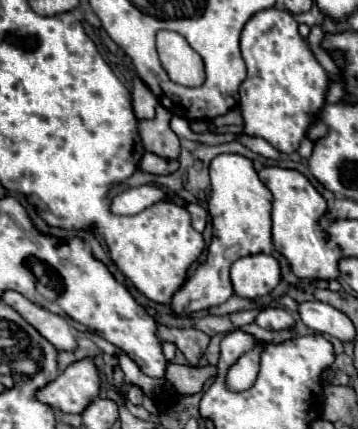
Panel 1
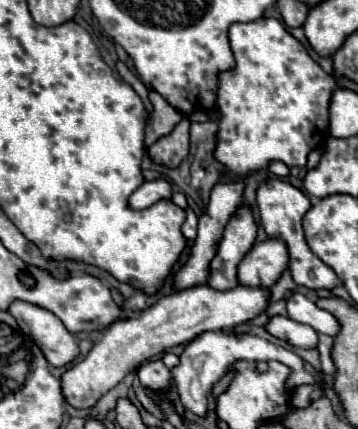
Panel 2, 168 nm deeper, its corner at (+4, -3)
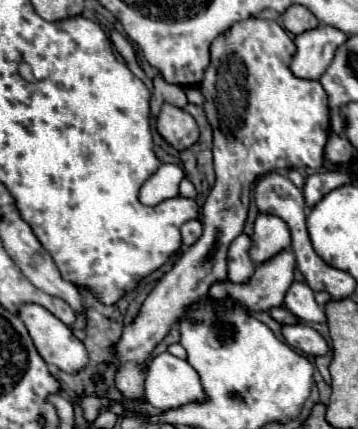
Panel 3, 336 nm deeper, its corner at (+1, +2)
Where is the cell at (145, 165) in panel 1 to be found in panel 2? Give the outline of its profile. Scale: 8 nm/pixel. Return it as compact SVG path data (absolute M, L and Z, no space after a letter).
M183 118L167 136L149 146L149 154L155 162L177 168L189 154L189 120Z

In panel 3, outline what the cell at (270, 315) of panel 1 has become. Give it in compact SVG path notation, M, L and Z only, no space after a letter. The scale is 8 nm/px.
M304 323L282 325L282 335L290 347L300 349L308 355L324 355L328 351L324 337L316 329L308 327Z

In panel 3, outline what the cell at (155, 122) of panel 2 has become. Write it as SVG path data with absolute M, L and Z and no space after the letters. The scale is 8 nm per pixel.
M154 77L154 101L158 105L170 103L170 105L176 105L176 107L182 107L182 109L188 105L184 89L180 85L166 83L162 77Z

